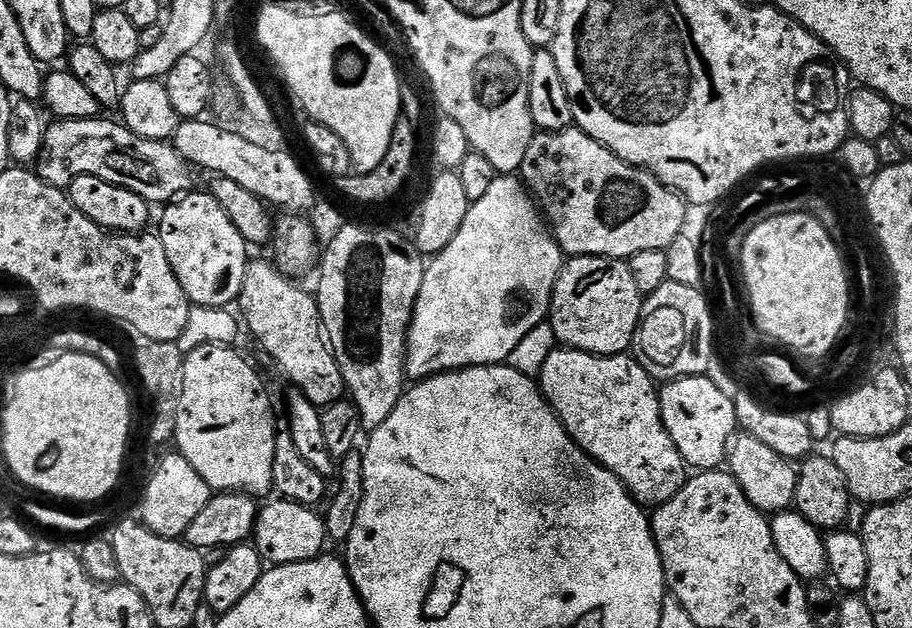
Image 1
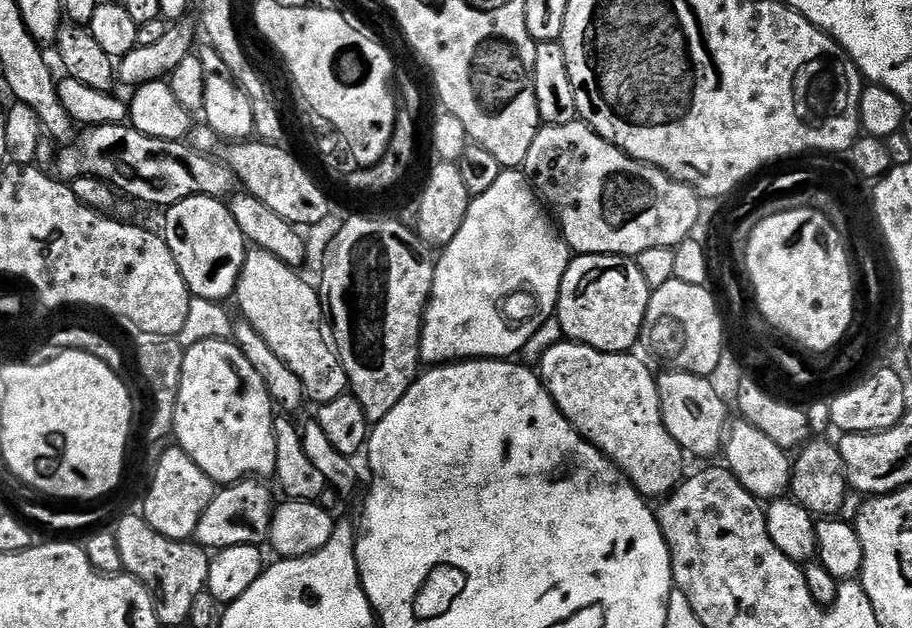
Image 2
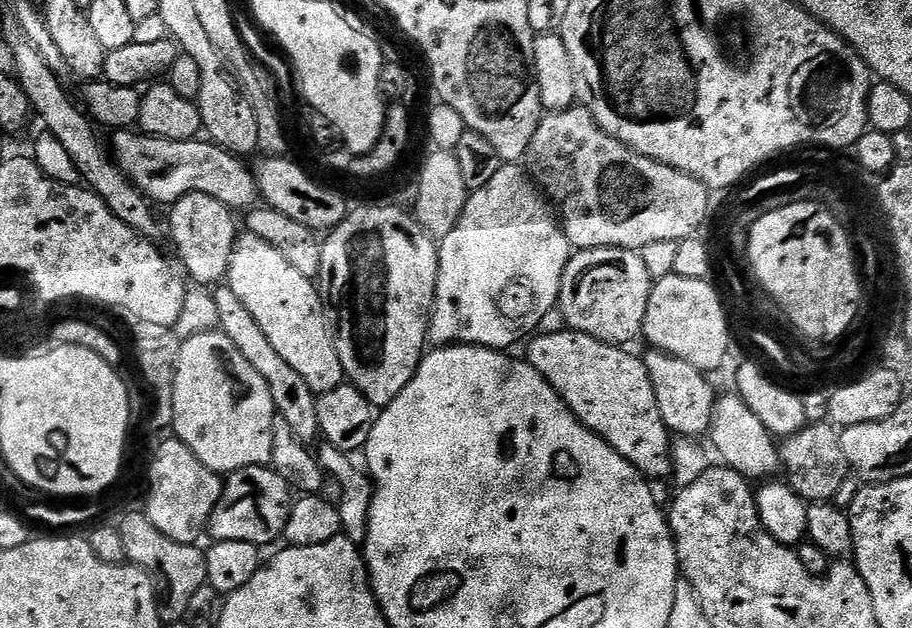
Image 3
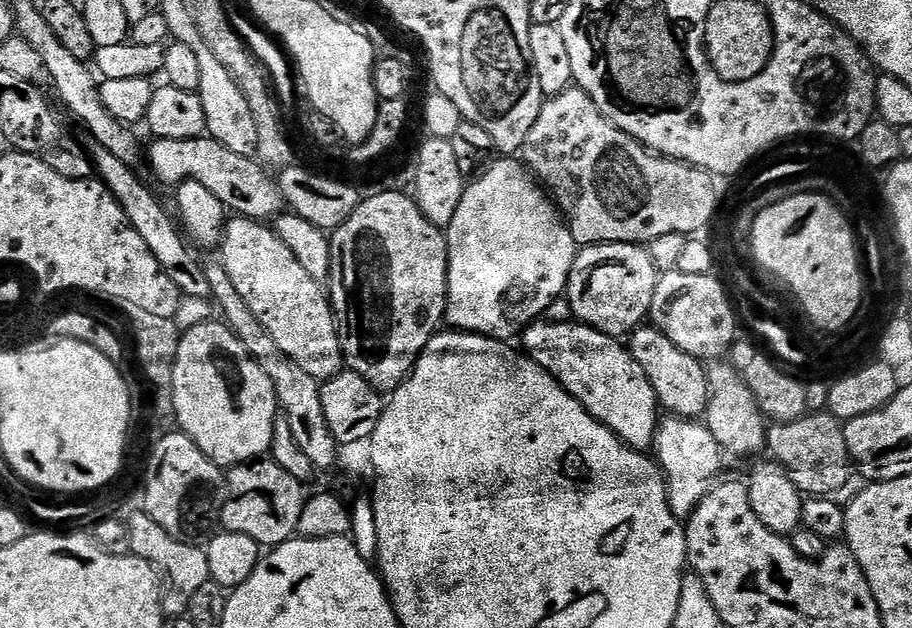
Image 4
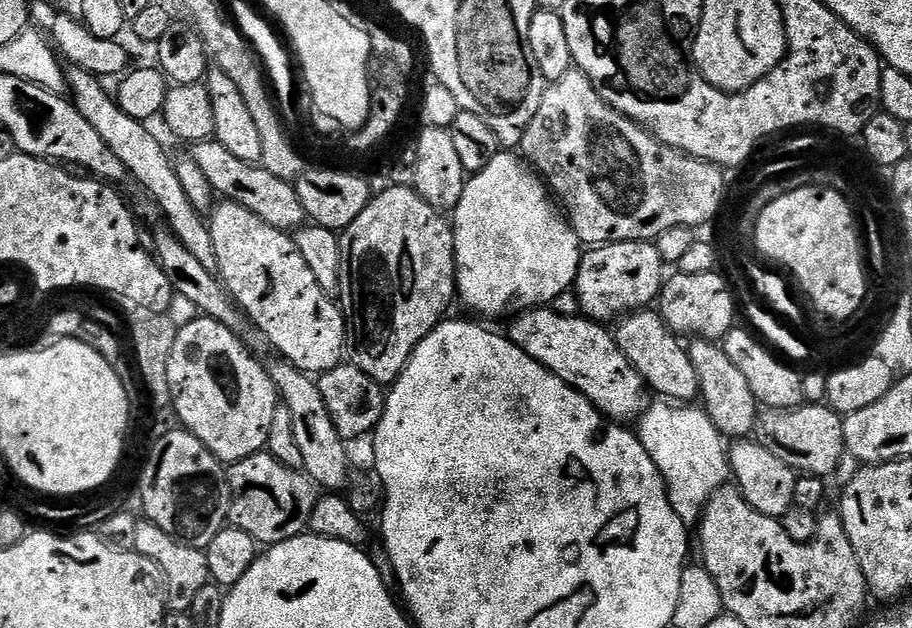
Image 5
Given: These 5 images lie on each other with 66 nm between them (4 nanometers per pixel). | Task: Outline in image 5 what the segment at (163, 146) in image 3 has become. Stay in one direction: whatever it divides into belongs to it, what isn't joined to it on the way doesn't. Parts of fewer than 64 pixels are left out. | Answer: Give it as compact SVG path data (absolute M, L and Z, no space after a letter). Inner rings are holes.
M215 138L201 140L193 148L196 149L191 149L192 159L202 168L202 173L206 174L206 179L210 182L213 191L224 200L232 200L236 204L246 206L246 210L258 214L262 222L283 232L291 233L293 230L305 227L304 207L296 193L295 183L270 174L260 164L242 162L242 158L230 154L230 150L226 150L226 146L222 146Z

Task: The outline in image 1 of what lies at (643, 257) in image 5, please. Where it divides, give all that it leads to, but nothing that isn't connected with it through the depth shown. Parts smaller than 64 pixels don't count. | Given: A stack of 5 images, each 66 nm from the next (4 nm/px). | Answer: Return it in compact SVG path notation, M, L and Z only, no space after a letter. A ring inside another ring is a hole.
M574 256L560 269L552 291L550 323L563 347L576 348L595 356L623 356L633 347L636 328L644 310L645 297L634 282L628 260L611 260L605 256Z

